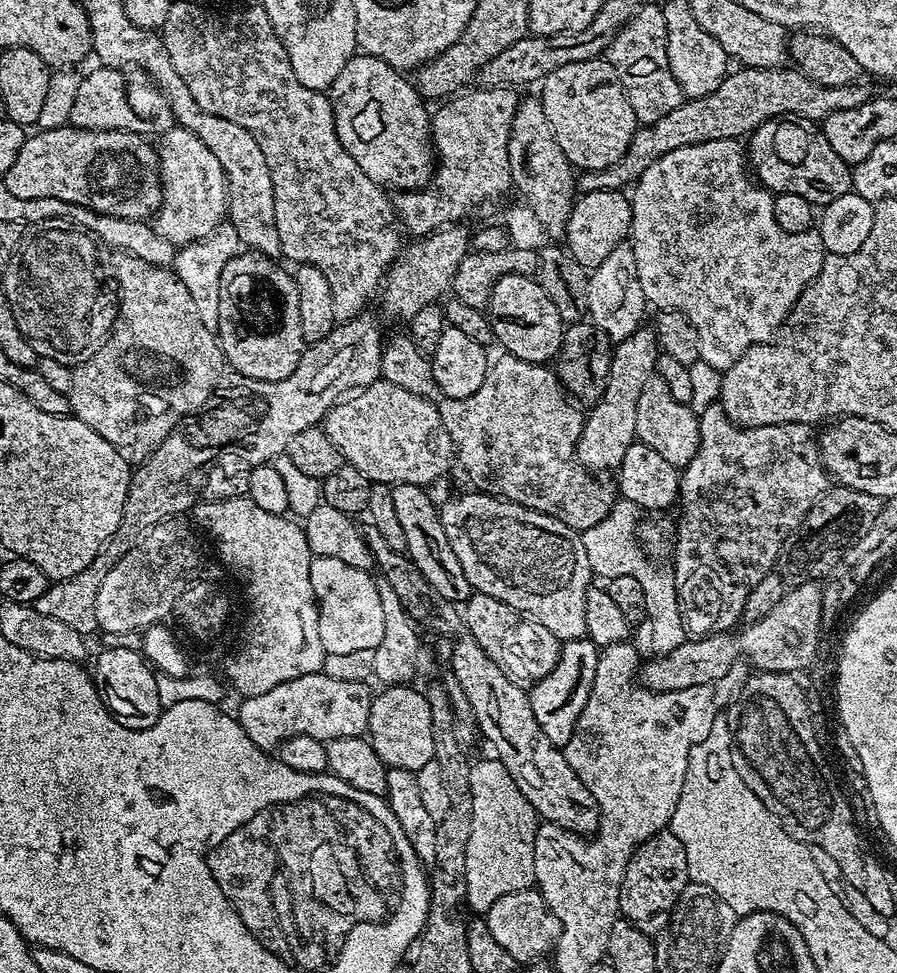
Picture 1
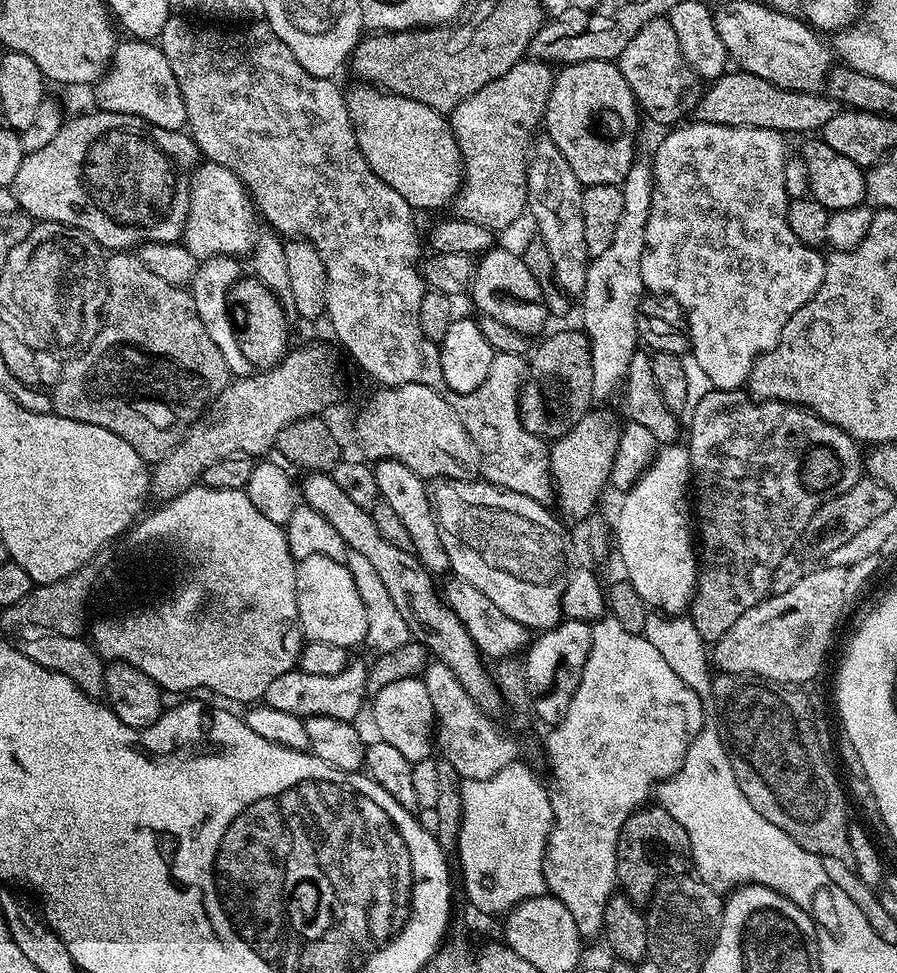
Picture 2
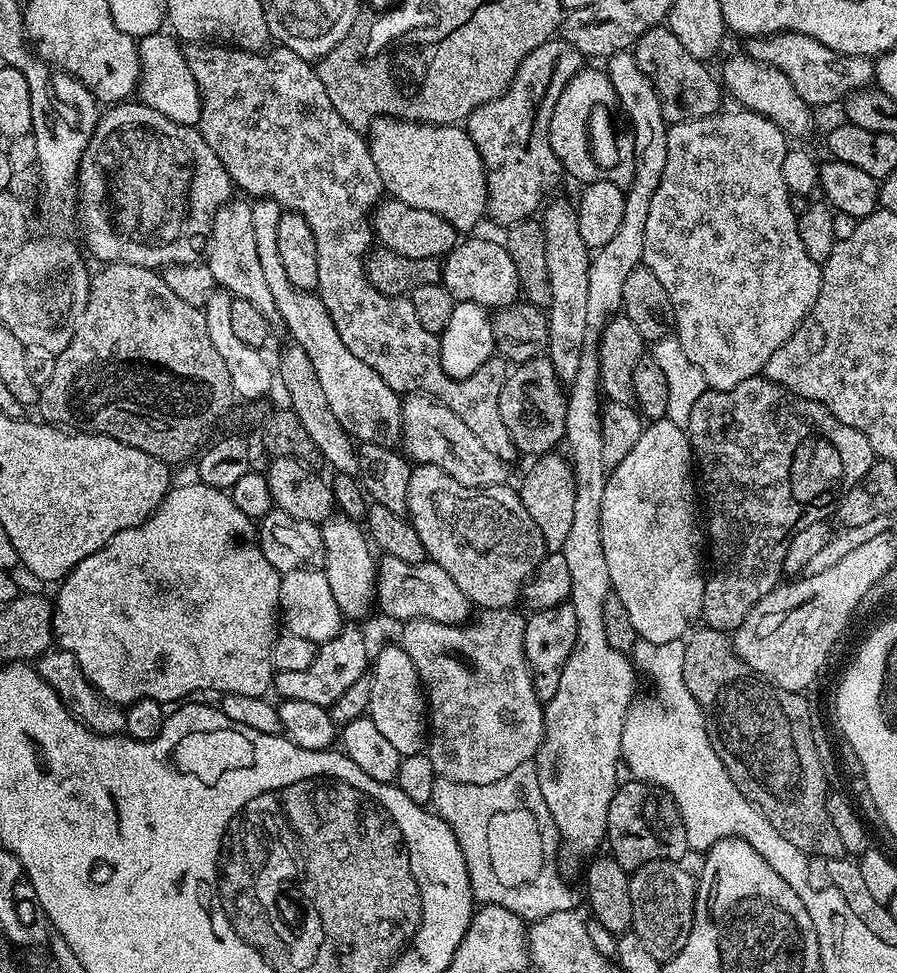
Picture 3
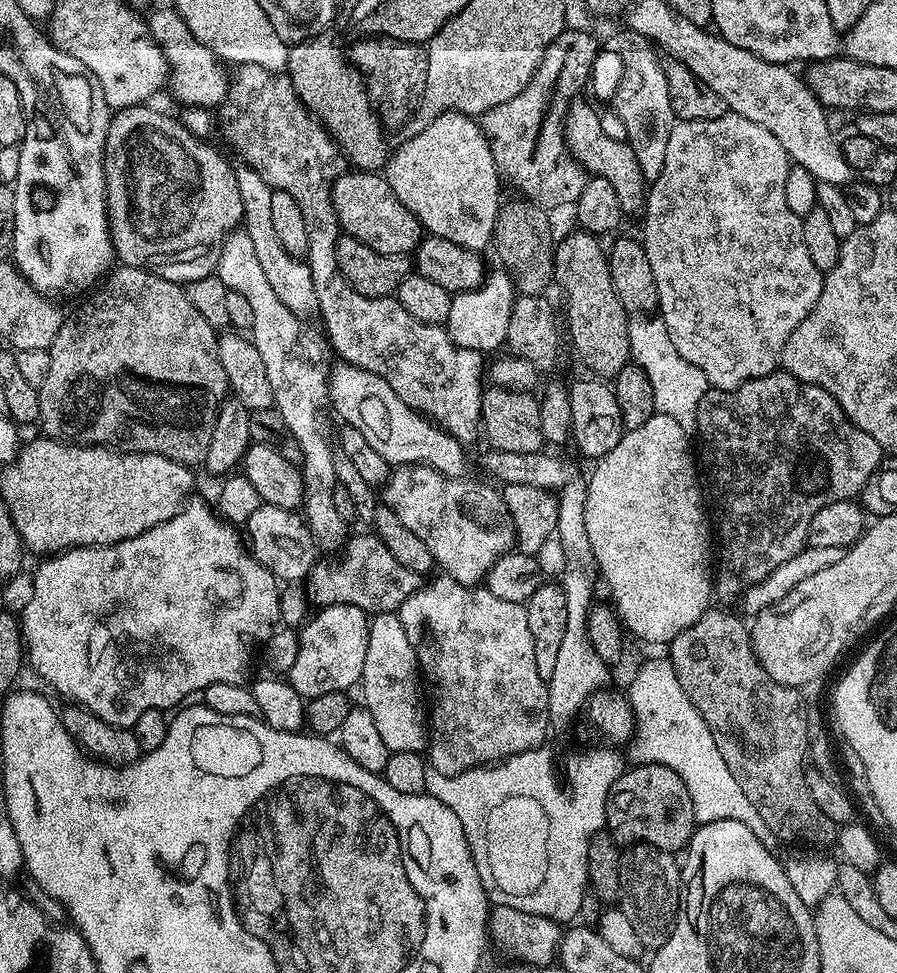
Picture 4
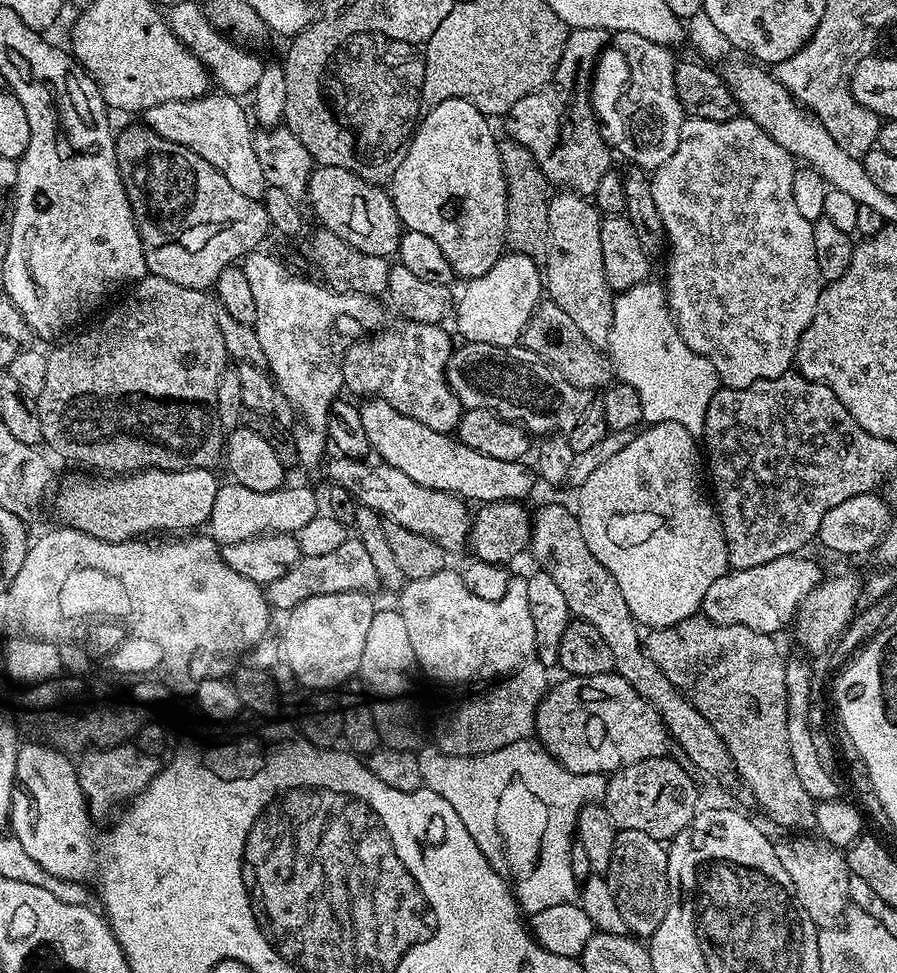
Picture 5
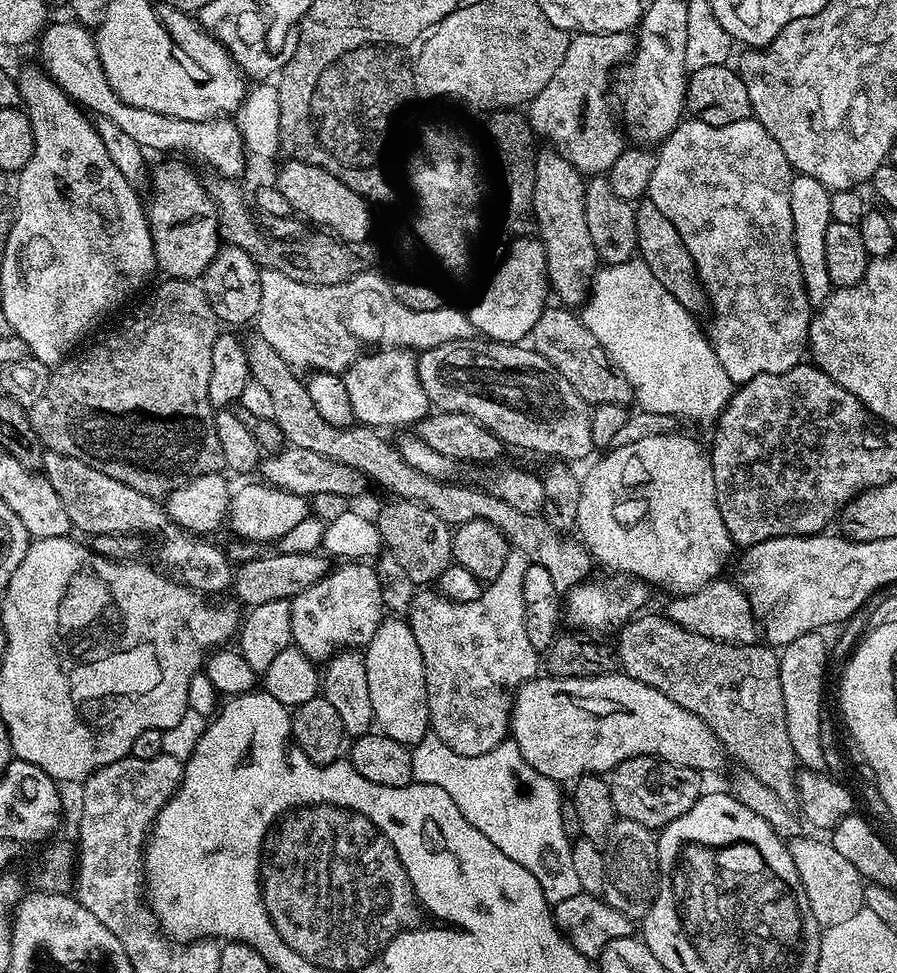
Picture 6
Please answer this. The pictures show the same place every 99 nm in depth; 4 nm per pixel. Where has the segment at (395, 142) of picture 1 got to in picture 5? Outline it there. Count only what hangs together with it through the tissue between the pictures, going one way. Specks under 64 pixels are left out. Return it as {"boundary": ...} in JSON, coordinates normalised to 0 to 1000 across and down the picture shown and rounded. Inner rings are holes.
{"boundary":[[[503,99],[497,105],[488,105],[488,109],[484,109],[475,117],[475,121],[464,131],[464,137],[459,139],[458,146],[455,147],[453,158],[448,162],[448,166],[440,173],[435,186],[435,200],[439,212],[444,216],[444,224],[454,237],[466,237],[475,240],[488,251],[493,261],[501,267],[505,281],[509,285],[525,286],[527,284],[536,284],[542,282],[542,277],[546,277],[546,273],[551,273],[551,269],[555,269],[555,265],[563,258],[564,252],[564,191],[566,184],[562,181],[562,172],[557,165],[557,149],[555,140],[548,137],[545,120],[538,119],[533,113],[533,109],[528,109],[524,105],[520,105],[515,101],[506,101]]]}

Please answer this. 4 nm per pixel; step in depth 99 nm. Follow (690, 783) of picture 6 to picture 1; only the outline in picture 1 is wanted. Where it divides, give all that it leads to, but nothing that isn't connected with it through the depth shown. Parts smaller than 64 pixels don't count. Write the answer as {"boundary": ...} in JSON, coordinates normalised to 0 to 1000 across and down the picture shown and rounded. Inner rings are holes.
{"boundary":[[[747,853],[729,857],[720,861],[720,865],[711,868],[705,879],[705,885],[698,890],[696,905],[691,908],[691,941],[697,946],[703,946],[711,952],[711,956],[716,956],[722,962],[735,963],[735,958],[745,949],[750,949],[751,938],[759,928],[763,912],[767,908],[769,905],[765,869],[760,869],[758,862]]]}

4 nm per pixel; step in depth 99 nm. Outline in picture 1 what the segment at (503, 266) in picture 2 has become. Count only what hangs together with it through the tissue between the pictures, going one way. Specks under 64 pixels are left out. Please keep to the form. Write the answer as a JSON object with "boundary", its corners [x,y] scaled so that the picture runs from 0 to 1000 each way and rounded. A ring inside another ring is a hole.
{"boundary":[[[562,283],[548,293],[548,300],[545,304],[544,326],[548,333],[550,346],[563,357],[567,365],[582,368],[582,372],[592,374],[611,374],[619,371],[624,364],[624,354],[629,349],[631,331],[624,326],[622,314],[609,302],[605,292],[601,287],[593,284]]]}

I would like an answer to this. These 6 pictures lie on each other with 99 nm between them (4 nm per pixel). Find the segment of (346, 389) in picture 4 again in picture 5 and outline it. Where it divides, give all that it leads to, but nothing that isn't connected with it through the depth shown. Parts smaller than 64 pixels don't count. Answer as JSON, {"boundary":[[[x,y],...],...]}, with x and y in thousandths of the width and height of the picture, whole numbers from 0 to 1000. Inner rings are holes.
{"boundary":[[[410,409],[405,414],[400,416],[404,438],[408,441],[408,450],[412,450],[415,465],[473,502],[505,506],[518,516],[531,514],[530,517],[536,519],[556,514],[583,515],[598,496],[594,484],[581,474],[560,475],[560,471],[533,467],[533,462],[524,462],[512,450],[479,442],[479,438],[470,438],[470,434],[439,421],[433,411]]]}

